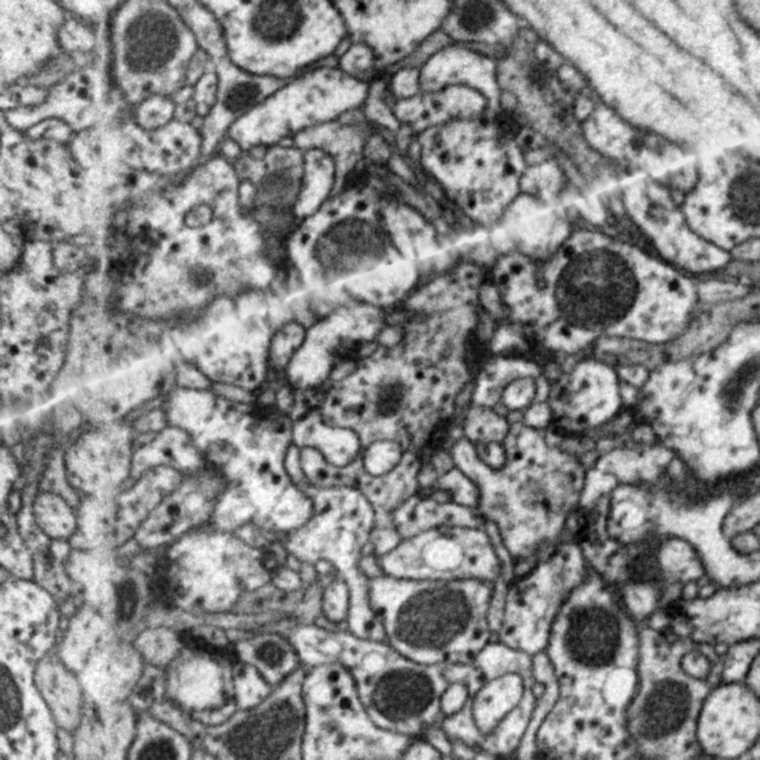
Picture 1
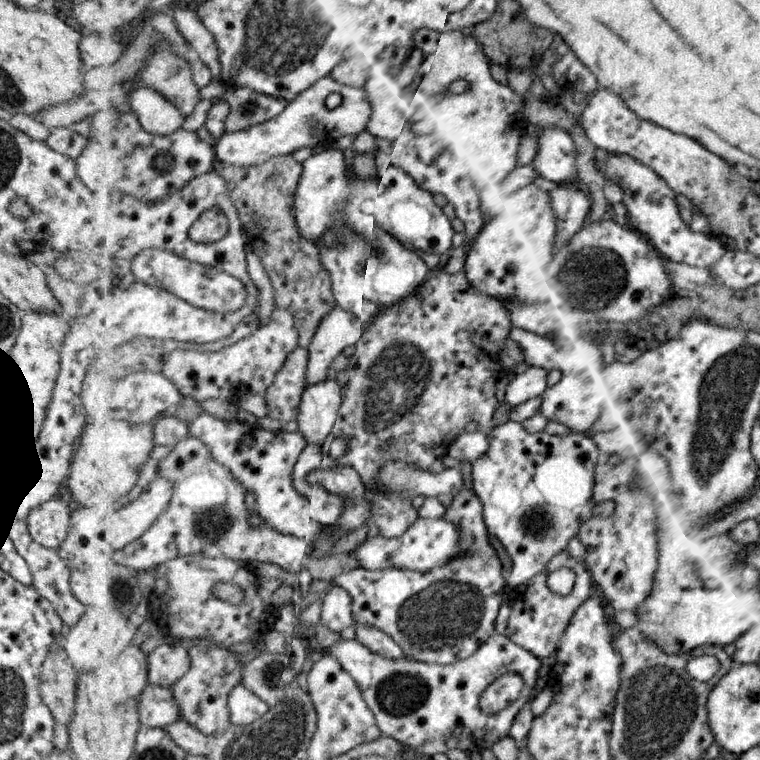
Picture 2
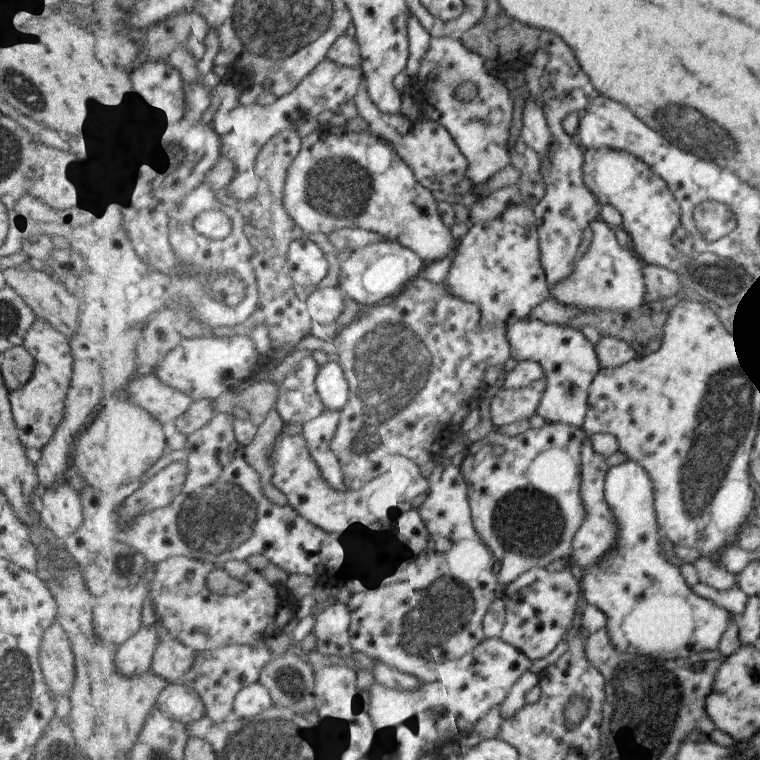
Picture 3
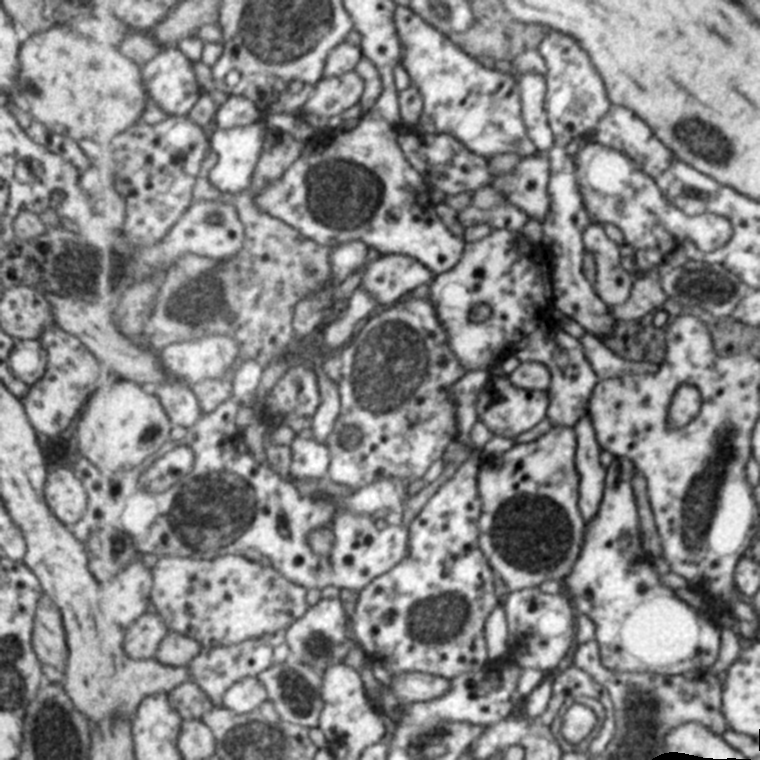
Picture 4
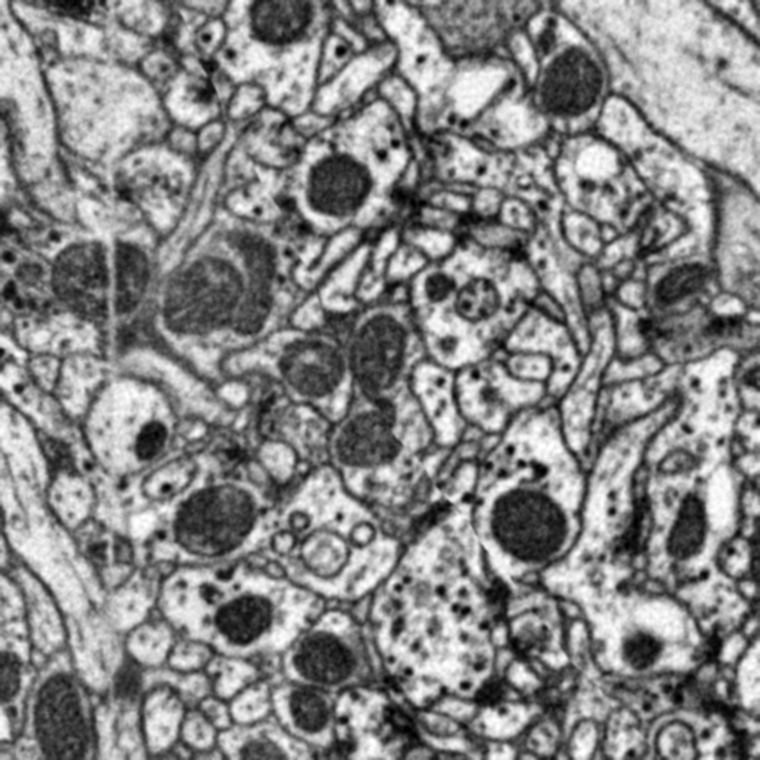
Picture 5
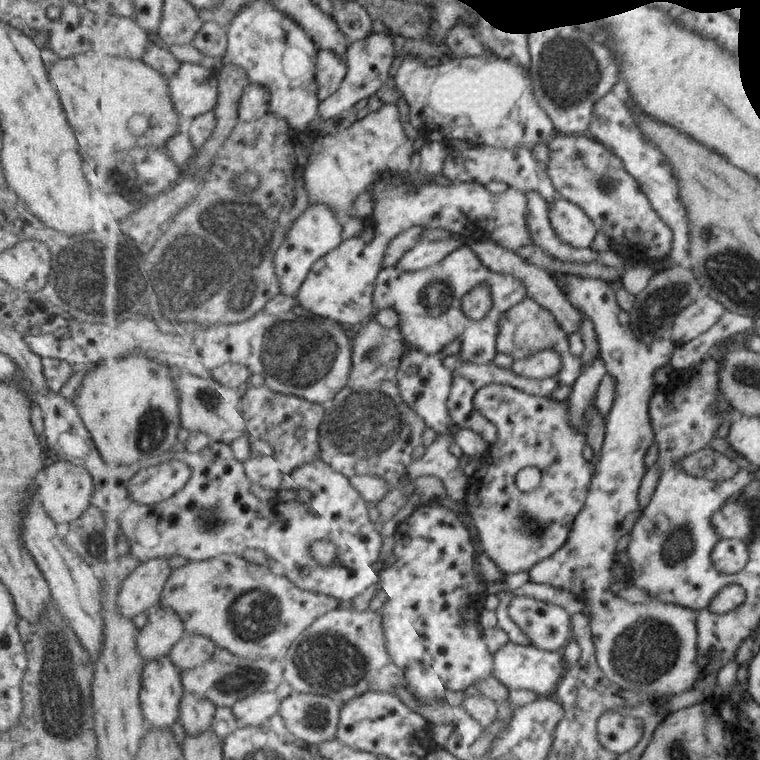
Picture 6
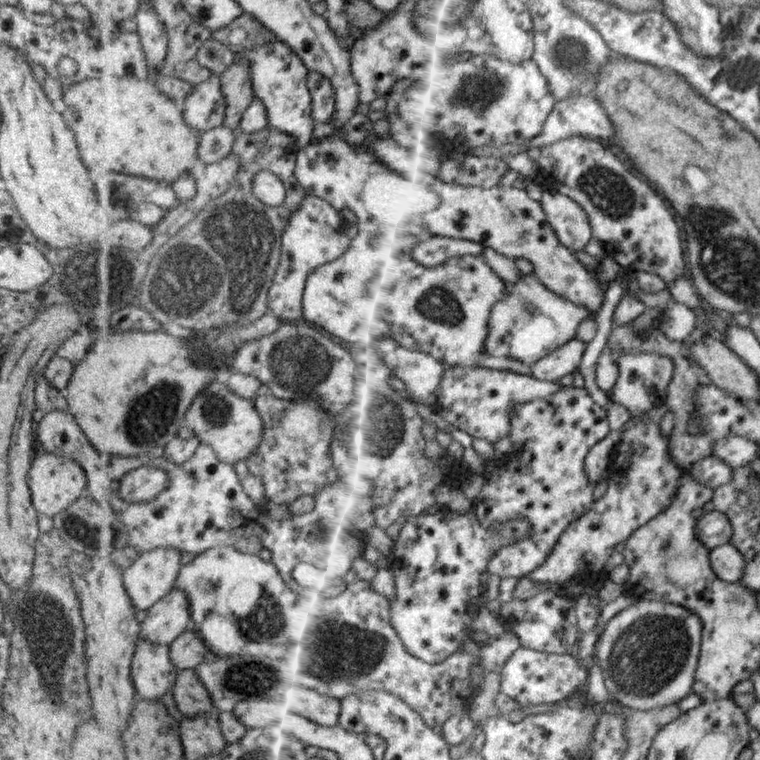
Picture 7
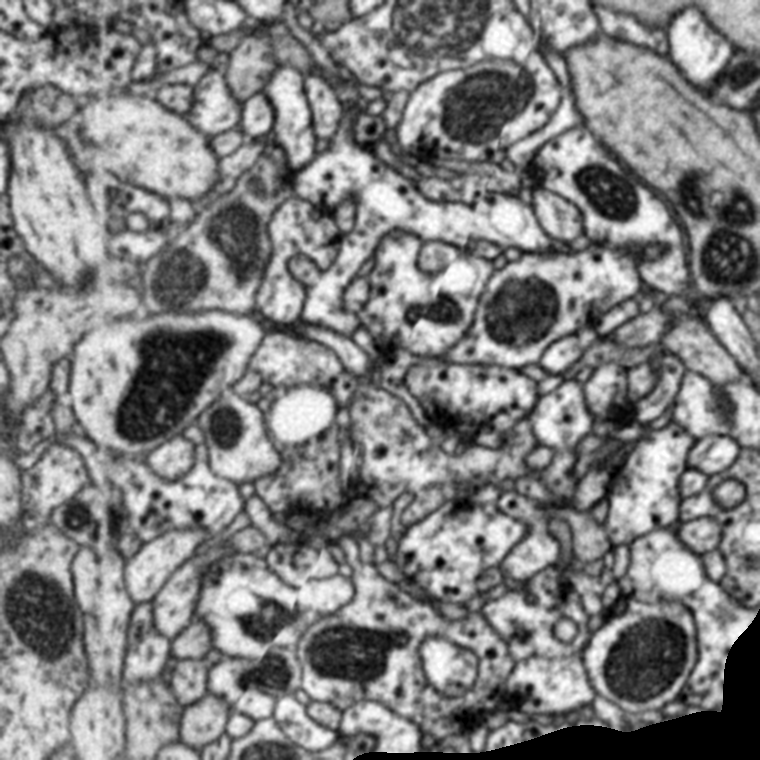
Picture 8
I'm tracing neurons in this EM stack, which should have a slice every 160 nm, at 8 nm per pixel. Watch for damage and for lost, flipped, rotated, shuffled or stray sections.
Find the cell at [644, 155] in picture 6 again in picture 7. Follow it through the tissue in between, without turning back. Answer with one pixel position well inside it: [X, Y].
[581, 115]

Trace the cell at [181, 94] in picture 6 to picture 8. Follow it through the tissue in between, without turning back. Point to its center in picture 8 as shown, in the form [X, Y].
[216, 110]

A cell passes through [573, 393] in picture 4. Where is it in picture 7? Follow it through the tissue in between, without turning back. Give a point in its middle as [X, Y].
[532, 321]

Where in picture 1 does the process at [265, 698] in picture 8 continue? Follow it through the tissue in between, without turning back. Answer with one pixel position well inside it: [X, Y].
[251, 690]

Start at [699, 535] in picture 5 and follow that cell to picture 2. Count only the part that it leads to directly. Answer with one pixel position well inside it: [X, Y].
[698, 399]

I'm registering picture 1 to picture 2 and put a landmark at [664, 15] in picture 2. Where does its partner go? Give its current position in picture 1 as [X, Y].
[660, 31]

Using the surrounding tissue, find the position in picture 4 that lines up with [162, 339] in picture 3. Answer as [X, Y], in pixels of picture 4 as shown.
[159, 331]

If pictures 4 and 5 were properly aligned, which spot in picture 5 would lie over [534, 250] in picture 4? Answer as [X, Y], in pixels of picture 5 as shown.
[529, 241]

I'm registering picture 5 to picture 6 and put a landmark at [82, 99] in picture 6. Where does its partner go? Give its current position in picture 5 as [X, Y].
[92, 115]

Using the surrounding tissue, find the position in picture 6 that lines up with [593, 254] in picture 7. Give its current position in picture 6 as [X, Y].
[587, 253]

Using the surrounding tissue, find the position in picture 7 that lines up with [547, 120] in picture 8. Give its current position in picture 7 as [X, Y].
[545, 120]

